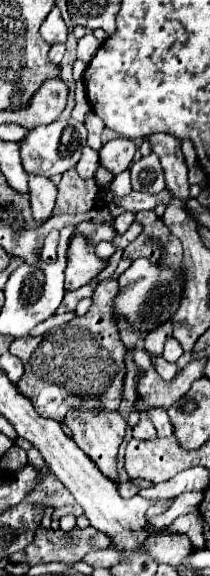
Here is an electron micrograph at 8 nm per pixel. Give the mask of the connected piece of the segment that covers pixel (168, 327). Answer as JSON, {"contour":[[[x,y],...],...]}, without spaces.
{"contour":[[[171,321],[165,322],[165,324],[148,333],[144,339],[145,349],[150,349],[152,354],[162,355],[165,342],[172,337],[172,324]]]}

